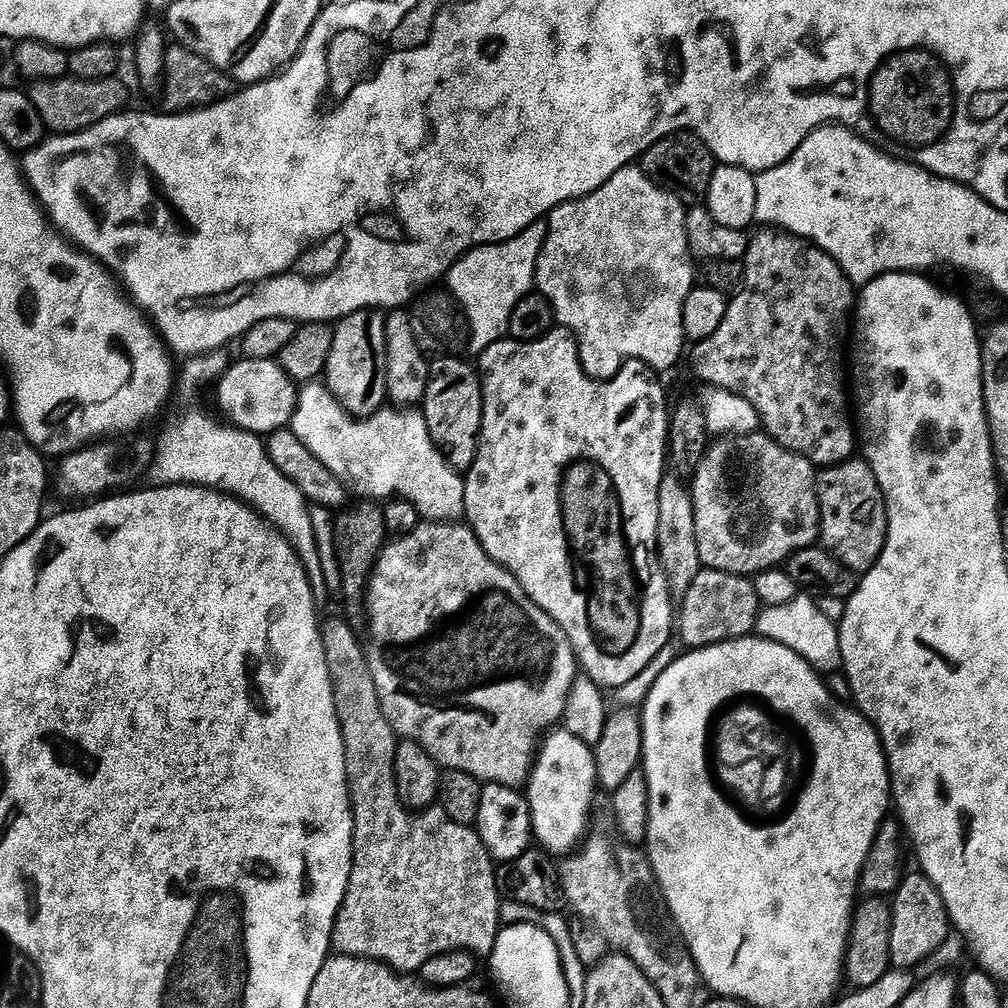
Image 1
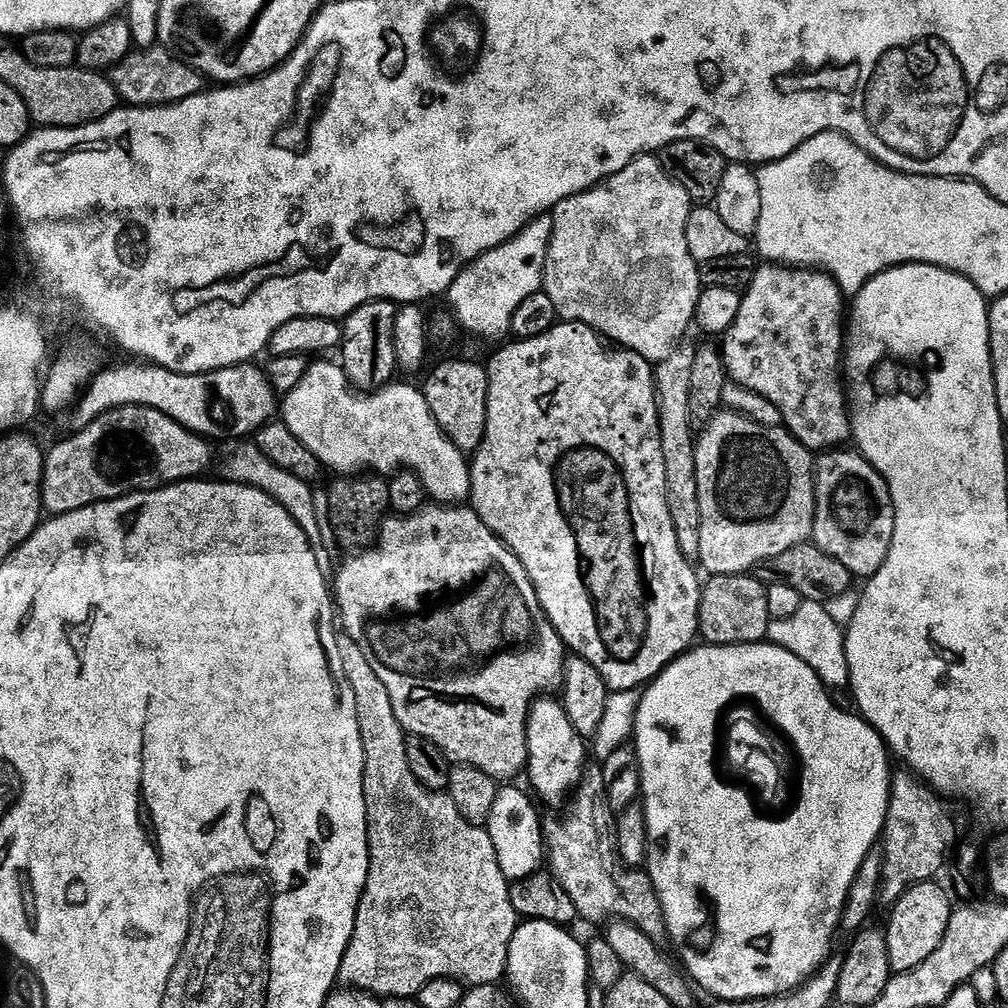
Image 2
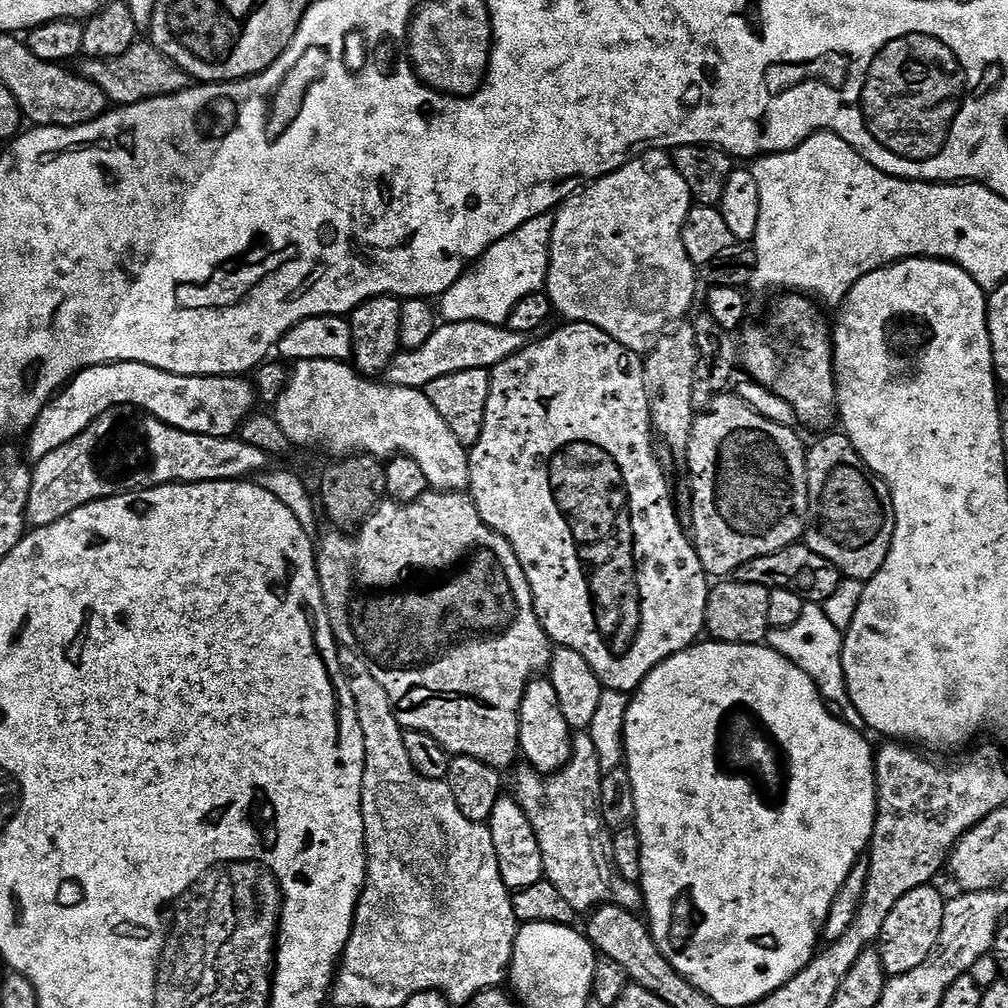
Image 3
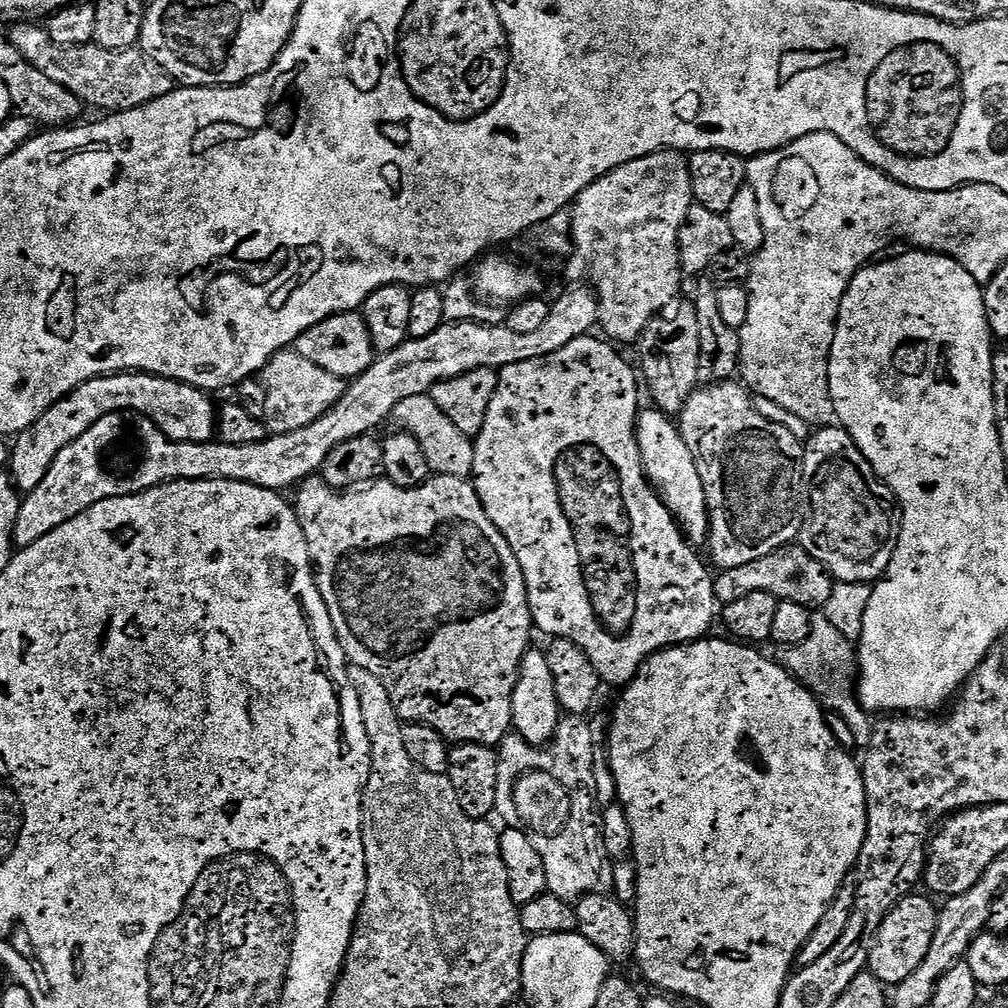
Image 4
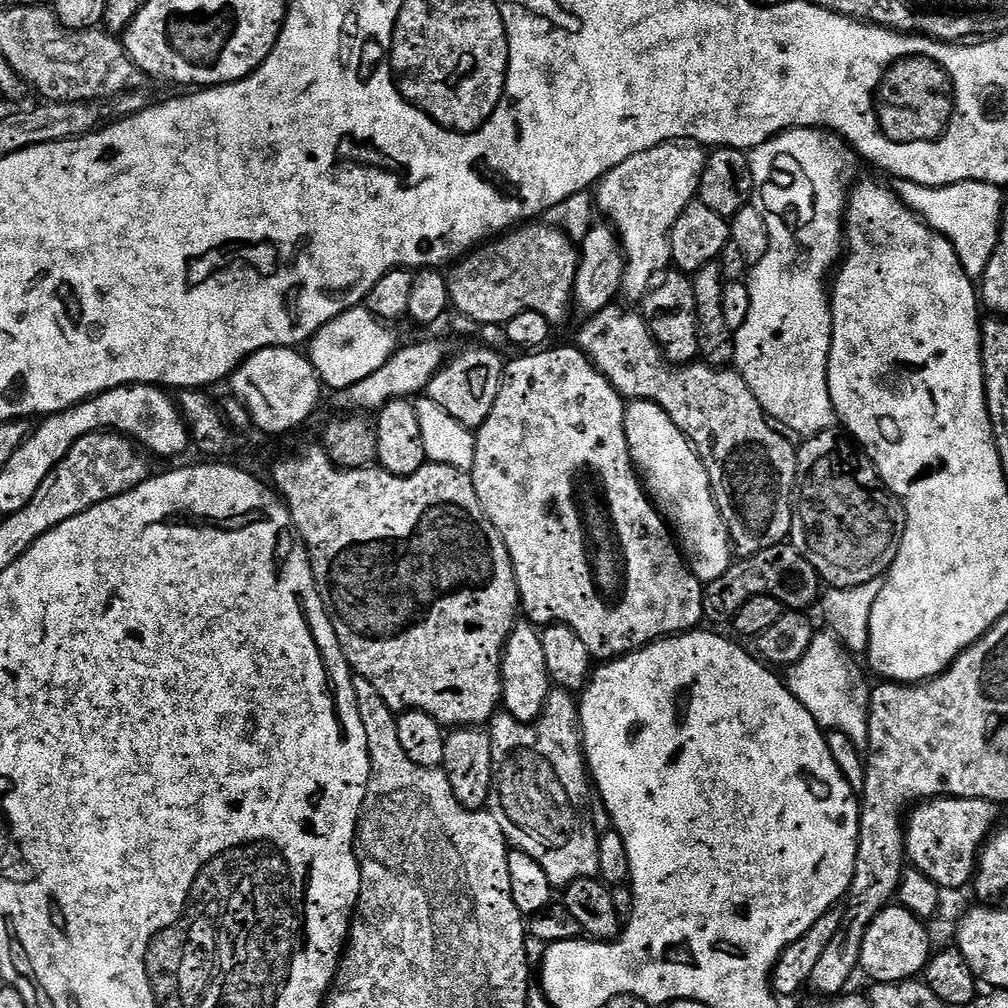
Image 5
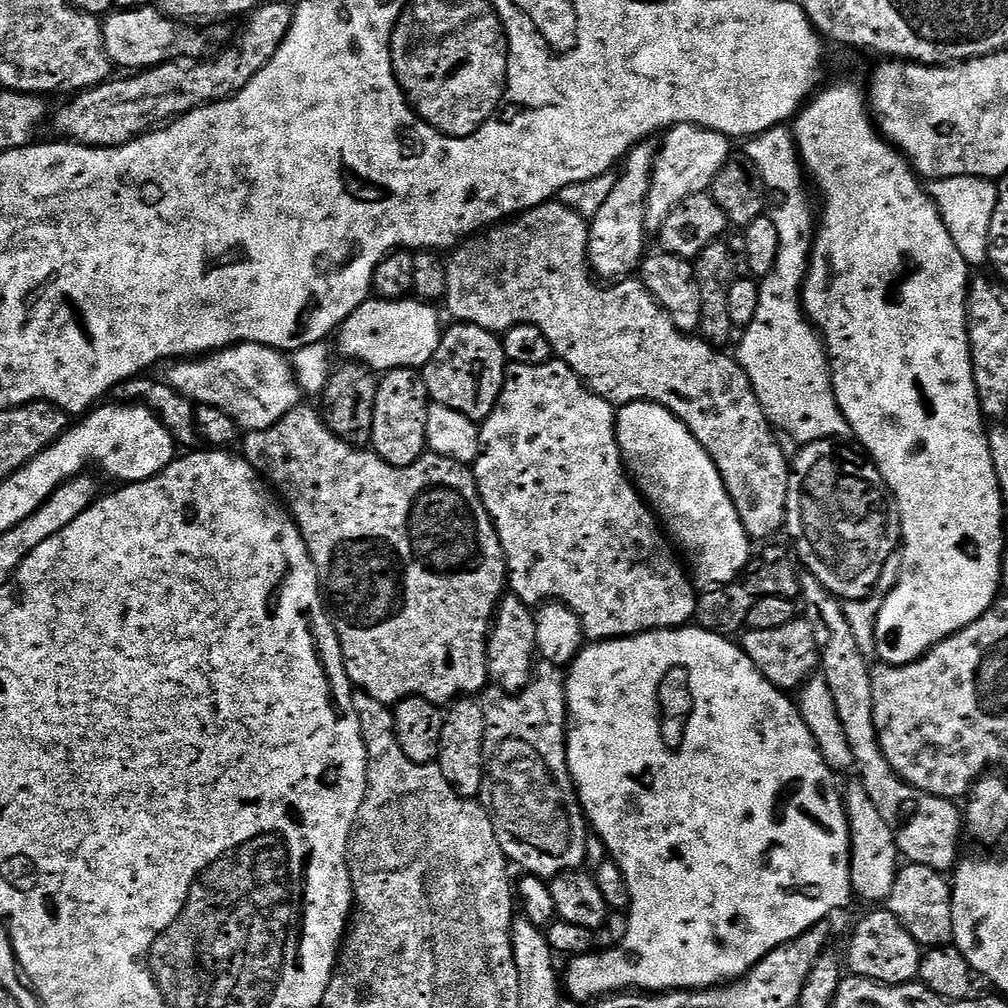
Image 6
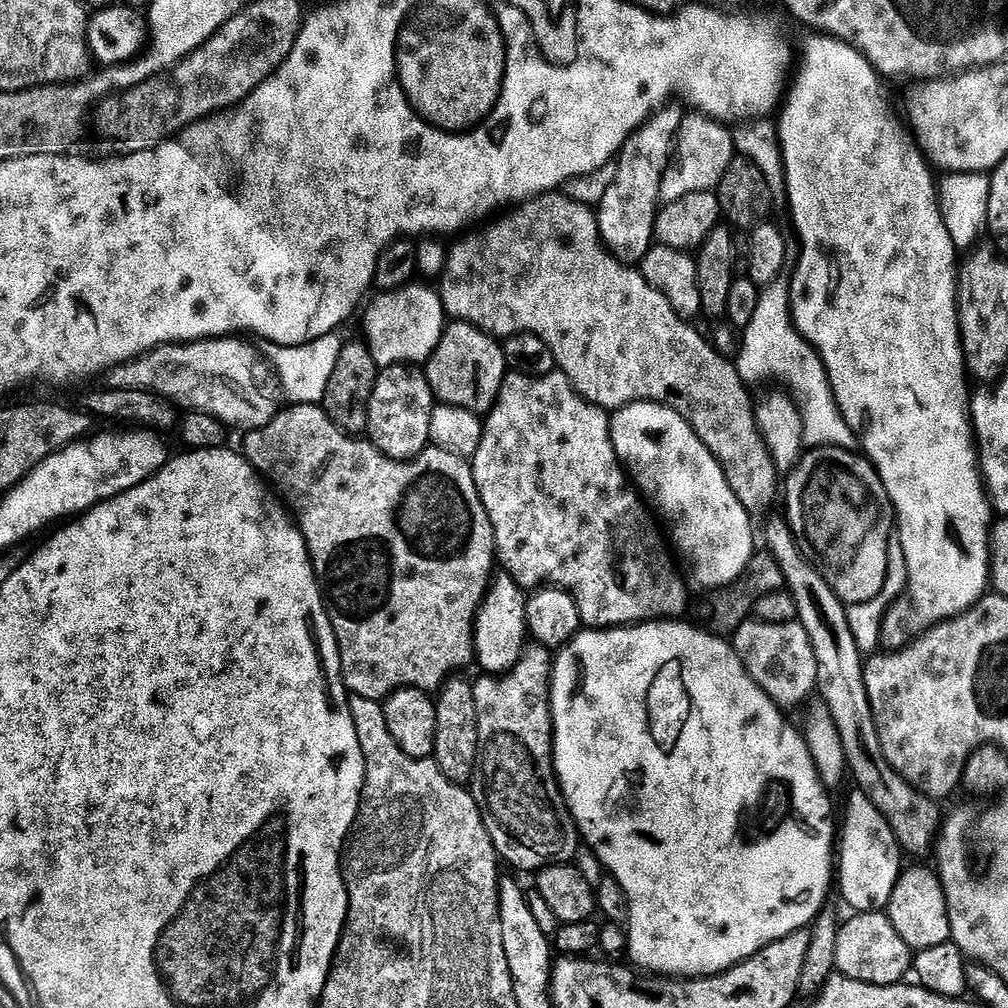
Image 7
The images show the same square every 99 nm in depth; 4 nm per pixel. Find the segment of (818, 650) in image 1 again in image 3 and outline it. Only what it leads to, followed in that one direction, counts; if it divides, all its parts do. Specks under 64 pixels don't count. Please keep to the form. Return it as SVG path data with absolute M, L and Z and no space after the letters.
M805 603L802 618L794 626L771 629L766 644L778 654L782 654L782 658L794 662L794 666L798 666L802 674L808 675L824 701L834 702L844 709L845 724L851 724L853 728L860 730L865 727L865 722L862 714L858 714L858 710L850 702L846 670L842 666L845 639L845 633L830 622L821 605Z

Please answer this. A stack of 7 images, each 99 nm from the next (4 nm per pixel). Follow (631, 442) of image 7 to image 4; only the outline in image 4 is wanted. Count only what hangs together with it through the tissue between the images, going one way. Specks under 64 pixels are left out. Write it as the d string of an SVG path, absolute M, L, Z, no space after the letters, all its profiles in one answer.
M659 410L641 411L636 417L636 441L642 458L644 474L648 477L660 501L676 520L684 534L684 539L693 546L704 546L708 542L708 507L702 490L702 480L698 478L698 468L679 427Z

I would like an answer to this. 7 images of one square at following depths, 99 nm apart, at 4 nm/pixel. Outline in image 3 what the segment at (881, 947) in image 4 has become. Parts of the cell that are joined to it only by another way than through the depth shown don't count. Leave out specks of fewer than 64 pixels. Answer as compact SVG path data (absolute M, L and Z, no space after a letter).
M924 884L921 888L910 890L910 894L903 896L898 901L898 906L890 910L890 918L886 918L886 926L882 926L882 934L878 941L882 966L888 976L906 974L922 966L922 962L930 958L938 942L938 934L942 934L945 903L946 896L943 896L936 886Z

